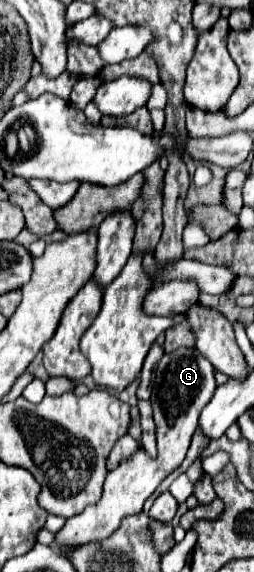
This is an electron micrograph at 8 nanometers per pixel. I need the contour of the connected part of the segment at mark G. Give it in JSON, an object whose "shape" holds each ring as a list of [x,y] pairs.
{"shape":[[[178,348],[160,358],[154,372],[152,396],[150,396],[150,402],[154,408],[154,422],[156,422],[158,456],[152,458],[148,452],[140,450],[140,452],[134,452],[134,456],[120,460],[120,464],[106,476],[102,500],[94,506],[88,506],[82,514],[68,518],[66,526],[56,534],[54,546],[58,554],[70,552],[74,546],[80,546],[86,542],[104,540],[120,526],[120,520],[124,516],[130,516],[142,510],[144,502],[154,494],[160,482],[182,464],[186,450],[190,446],[190,440],[198,428],[198,416],[214,396],[214,390],[216,390],[214,368],[196,348]]]}

